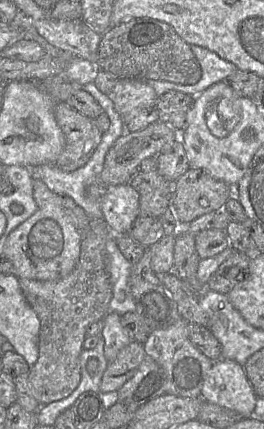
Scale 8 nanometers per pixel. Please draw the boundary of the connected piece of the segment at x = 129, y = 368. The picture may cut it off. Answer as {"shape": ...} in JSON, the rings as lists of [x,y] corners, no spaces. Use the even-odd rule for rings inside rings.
{"shape":[[[132,340],[113,361],[108,362],[100,383],[100,393],[118,391],[135,375],[146,356],[143,344]]]}

